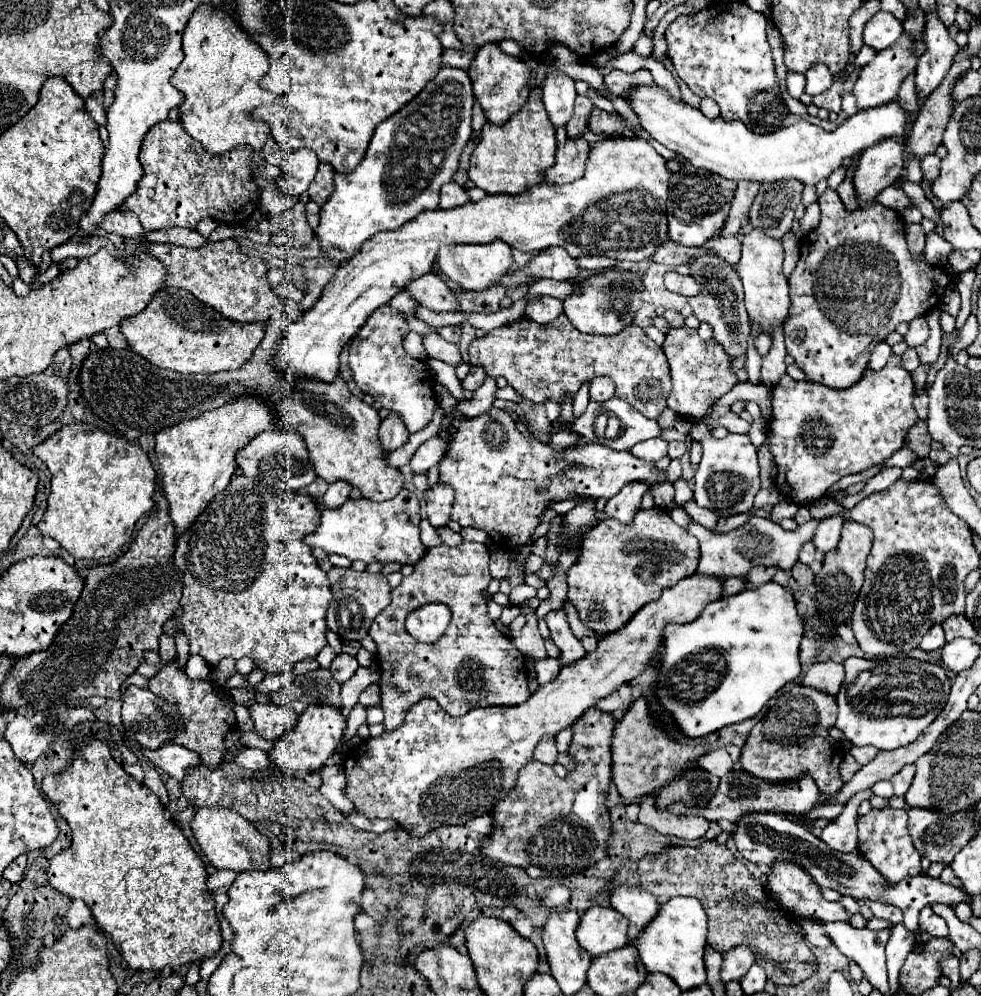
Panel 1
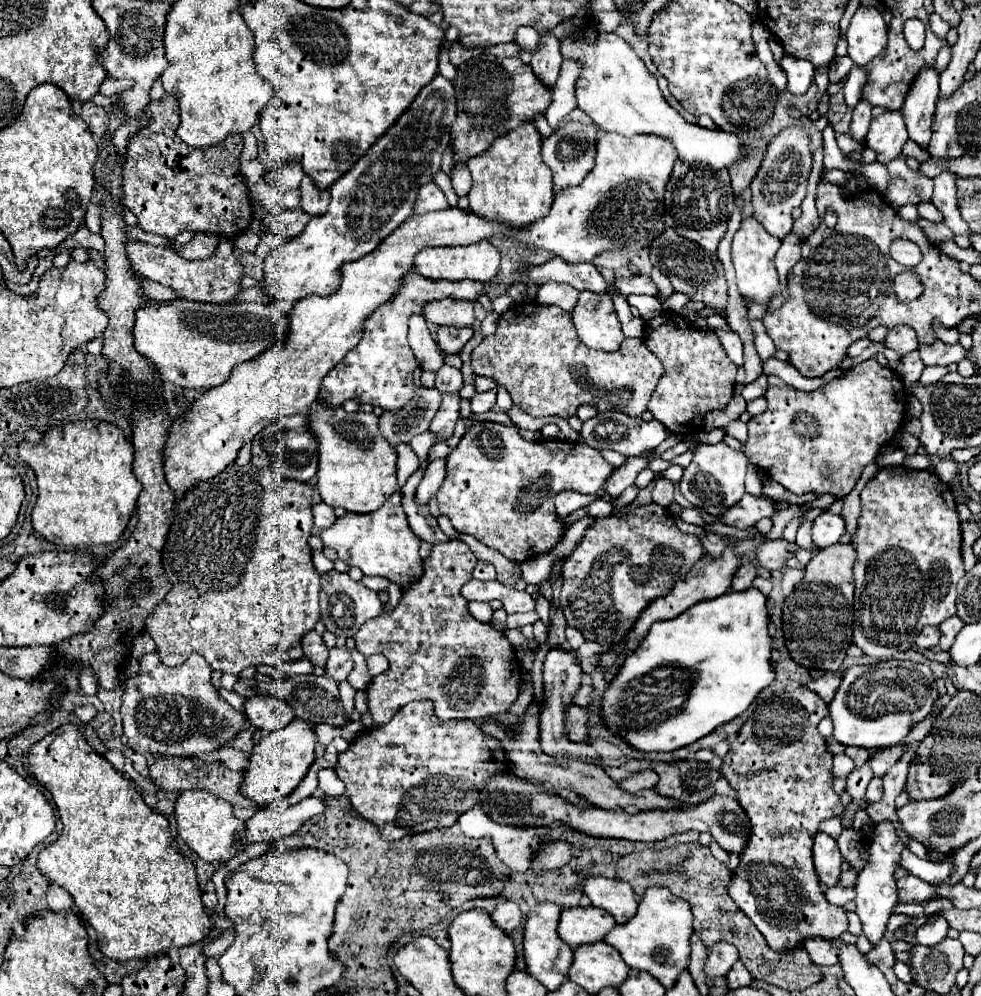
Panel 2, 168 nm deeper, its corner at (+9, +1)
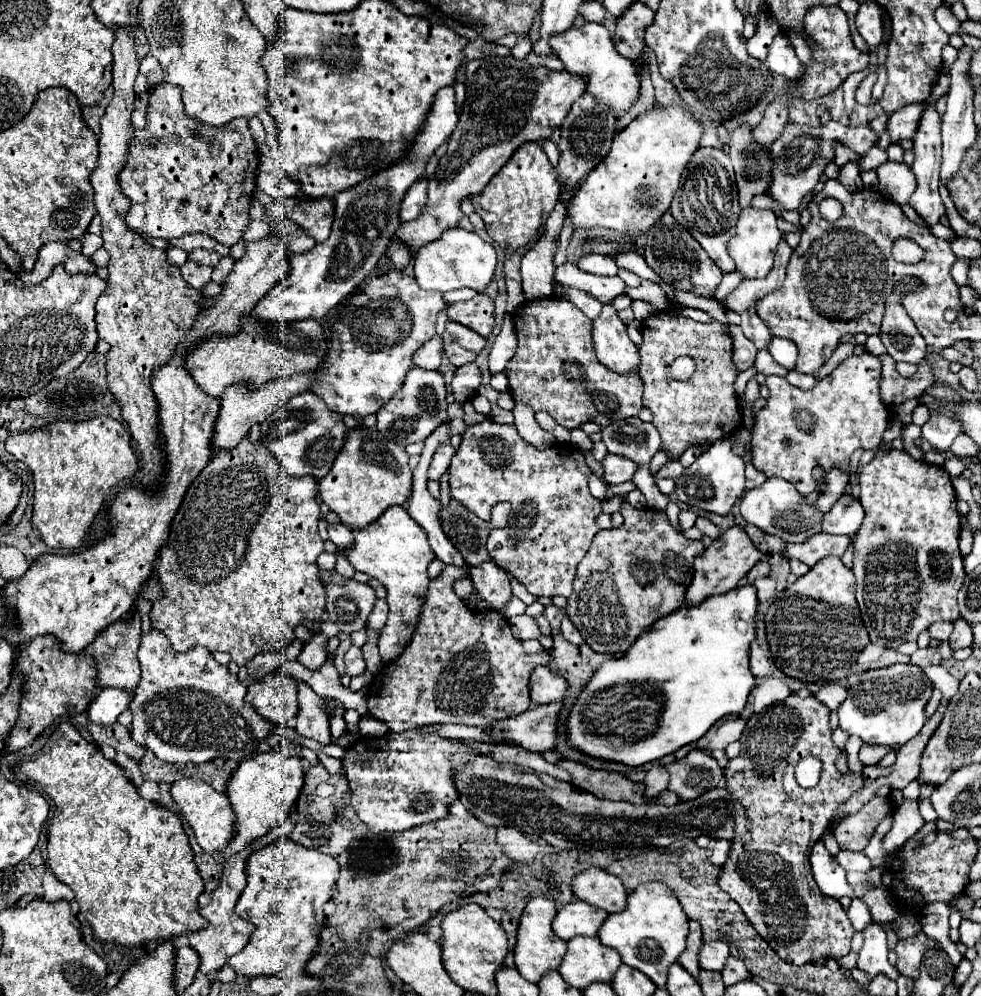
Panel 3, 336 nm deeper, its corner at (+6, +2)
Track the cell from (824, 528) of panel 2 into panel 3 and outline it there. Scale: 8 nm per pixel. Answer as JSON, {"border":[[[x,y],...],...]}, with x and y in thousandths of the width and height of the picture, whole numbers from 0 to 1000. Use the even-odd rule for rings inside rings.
{"border":[[[858,497],[852,507],[840,517],[838,533],[848,537],[873,537],[879,521],[879,507],[869,497]]]}

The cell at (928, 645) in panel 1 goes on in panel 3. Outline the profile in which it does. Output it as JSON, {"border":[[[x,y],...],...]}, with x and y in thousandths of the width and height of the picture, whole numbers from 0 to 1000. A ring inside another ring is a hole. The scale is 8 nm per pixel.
{"border":[[[950,626],[946,630],[946,636],[948,636],[948,642],[954,642],[954,644],[964,644],[970,636],[970,626]]]}

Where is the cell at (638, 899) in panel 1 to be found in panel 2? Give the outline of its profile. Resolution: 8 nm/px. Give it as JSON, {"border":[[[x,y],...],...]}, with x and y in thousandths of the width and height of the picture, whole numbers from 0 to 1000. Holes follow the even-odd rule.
{"border":[[[602,880],[594,886],[594,898],[598,898],[604,910],[619,914],[629,928],[637,928],[639,924],[643,924],[651,908],[645,892],[631,882]]]}

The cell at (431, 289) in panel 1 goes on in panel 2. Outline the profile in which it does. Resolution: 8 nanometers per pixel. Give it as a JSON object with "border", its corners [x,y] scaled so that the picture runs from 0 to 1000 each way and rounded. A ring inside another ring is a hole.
{"border":[[[448,301],[448,303],[439,303],[433,307],[431,317],[435,323],[448,325],[448,327],[464,327],[464,329],[474,329],[480,327],[484,321],[484,313],[482,313],[484,303],[480,301]]]}

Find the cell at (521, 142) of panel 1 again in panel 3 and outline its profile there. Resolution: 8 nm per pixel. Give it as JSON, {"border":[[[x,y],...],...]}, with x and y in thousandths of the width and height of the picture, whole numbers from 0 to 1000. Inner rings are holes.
{"border":[[[538,142],[530,146],[520,164],[516,164],[493,188],[493,192],[481,196],[481,206],[485,214],[491,218],[497,236],[512,246],[516,254],[514,262],[514,278],[518,288],[518,314],[522,314],[530,304],[534,304],[532,296],[532,280],[530,280],[530,262],[534,254],[552,238],[559,216],[563,214],[571,194],[571,184],[567,180],[565,168],[557,158],[550,144]]]}

